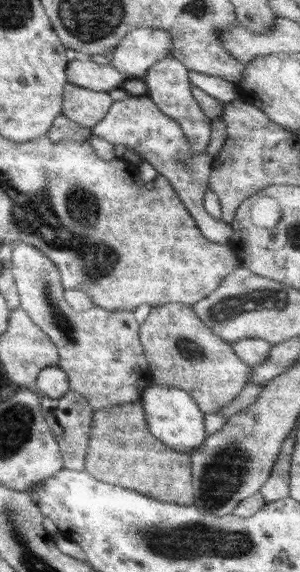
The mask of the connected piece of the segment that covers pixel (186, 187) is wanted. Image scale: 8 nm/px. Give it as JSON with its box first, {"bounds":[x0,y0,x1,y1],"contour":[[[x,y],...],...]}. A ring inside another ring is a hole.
{"bounds":[91,96,232,244],"contour":[[[128,96],[121,101],[113,101],[107,115],[91,129],[92,135],[98,136],[114,145],[127,146],[128,150],[137,152],[157,172],[169,180],[173,190],[178,194],[187,212],[197,223],[201,234],[214,243],[228,244],[232,235],[230,223],[214,219],[205,210],[203,199],[208,188],[212,167],[212,156],[207,153],[196,155],[188,147],[190,142],[183,129],[157,108],[151,97]]]}

